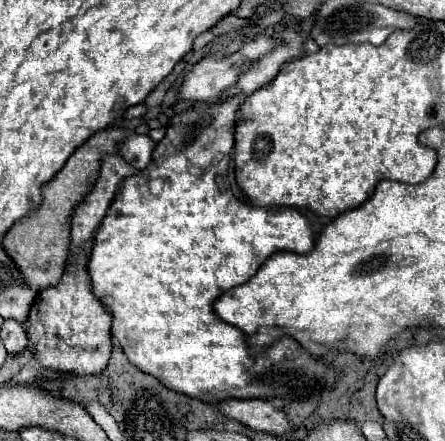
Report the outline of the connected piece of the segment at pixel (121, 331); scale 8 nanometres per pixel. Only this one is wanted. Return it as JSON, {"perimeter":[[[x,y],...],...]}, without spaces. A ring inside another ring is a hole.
{"perimeter":[[[240,98],[208,102],[178,114],[166,136],[156,144],[148,168],[124,180],[120,198],[106,212],[88,262],[94,294],[112,312],[112,336],[122,346],[130,364],[156,376],[166,388],[198,398],[208,404],[222,400],[252,398],[292,398],[304,400],[332,388],[340,370],[322,358],[310,356],[294,338],[282,336],[264,352],[254,354],[246,344],[244,332],[226,324],[214,312],[214,302],[222,292],[248,282],[256,270],[276,252],[306,254],[314,248],[314,232],[304,214],[288,206],[258,208],[238,200],[226,176],[230,152],[234,148],[234,124]]]}

